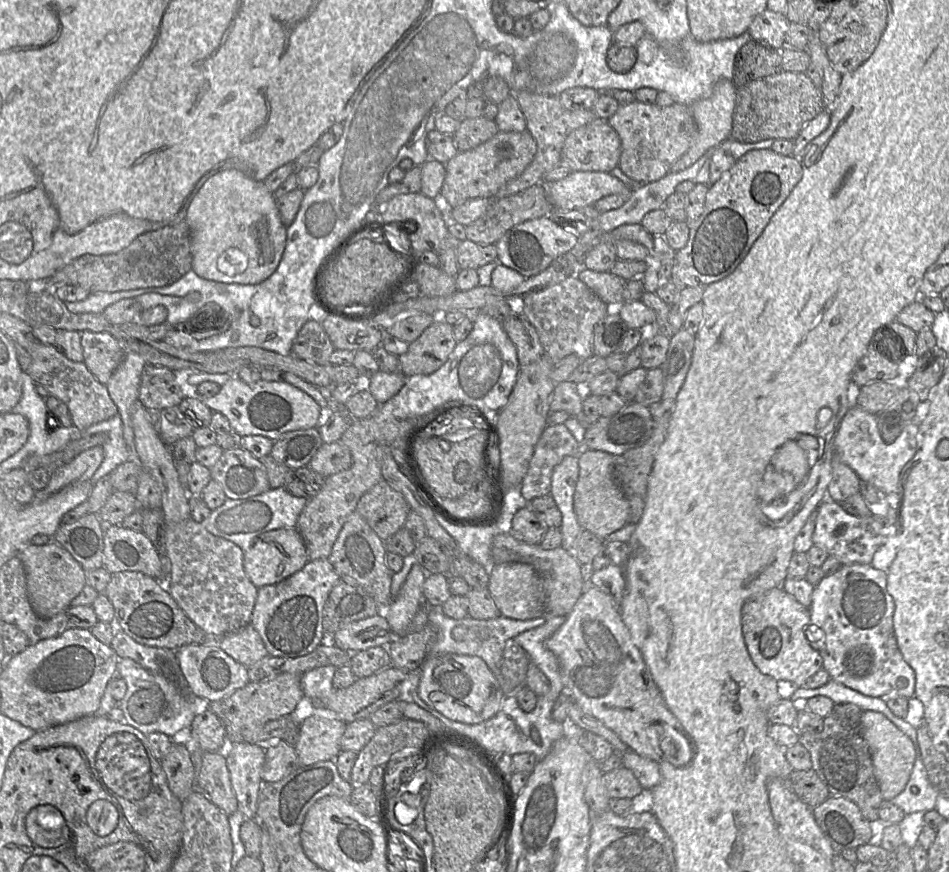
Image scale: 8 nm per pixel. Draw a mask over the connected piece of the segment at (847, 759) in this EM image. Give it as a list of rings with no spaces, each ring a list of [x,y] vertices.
[[[852,703],[835,704],[828,716],[823,718],[824,727],[818,734],[799,733],[799,742],[810,753],[812,769],[826,785],[831,797],[844,797],[854,802],[870,823],[880,823],[879,807],[884,801],[875,777],[872,755],[861,728],[863,710]]]

